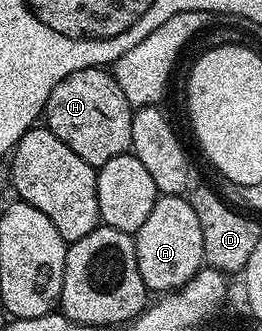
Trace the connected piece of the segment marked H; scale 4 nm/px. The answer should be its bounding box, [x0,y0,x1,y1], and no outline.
[45,67,132,169]

